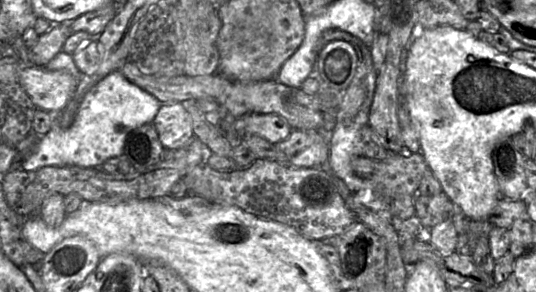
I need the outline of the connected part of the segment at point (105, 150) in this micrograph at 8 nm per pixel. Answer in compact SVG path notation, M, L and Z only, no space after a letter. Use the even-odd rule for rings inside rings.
M115 70L85 94L69 128L59 126L60 113L52 114L50 131L41 136L35 150L22 161L21 169L37 171L46 166L101 168L107 159L123 154L127 134L143 124L152 123L161 104L152 94L126 79L120 70Z

